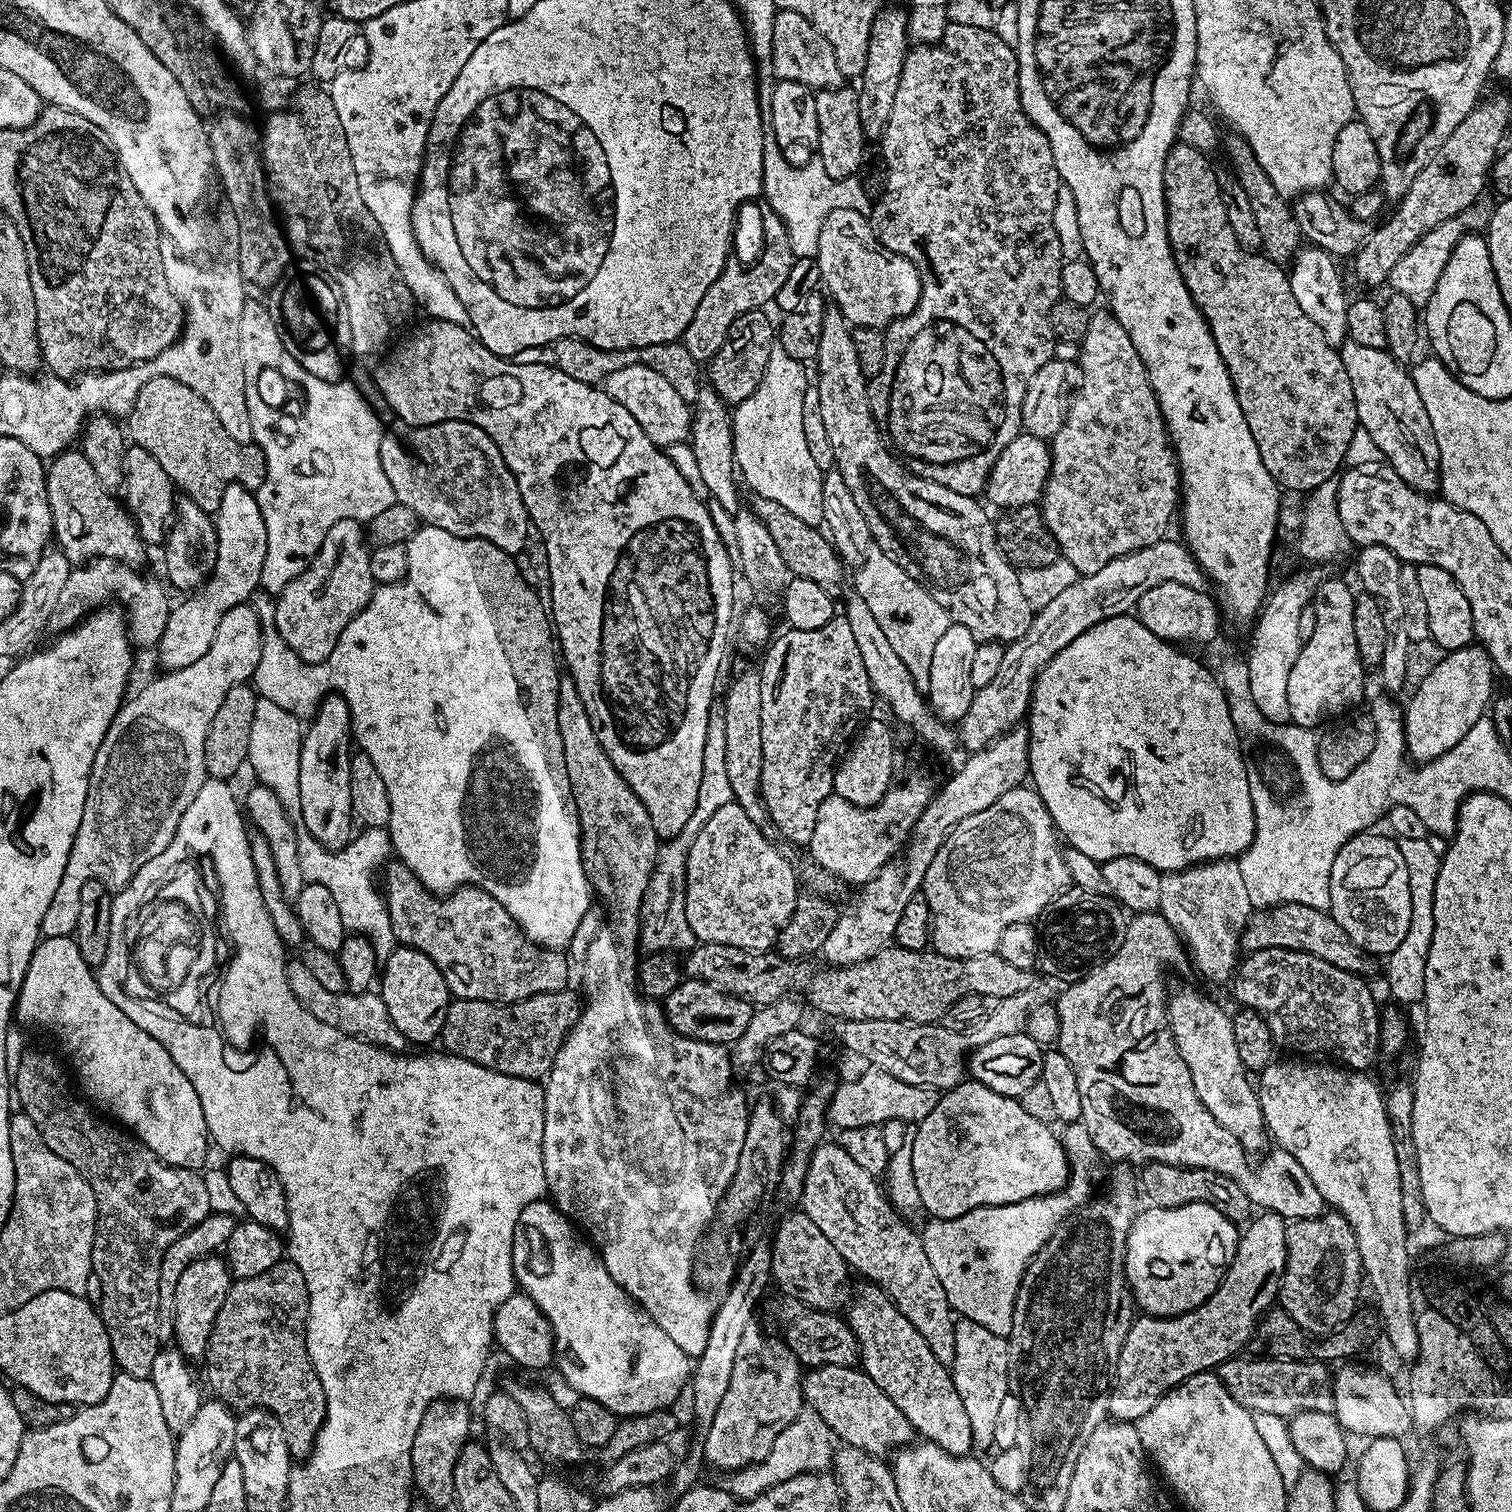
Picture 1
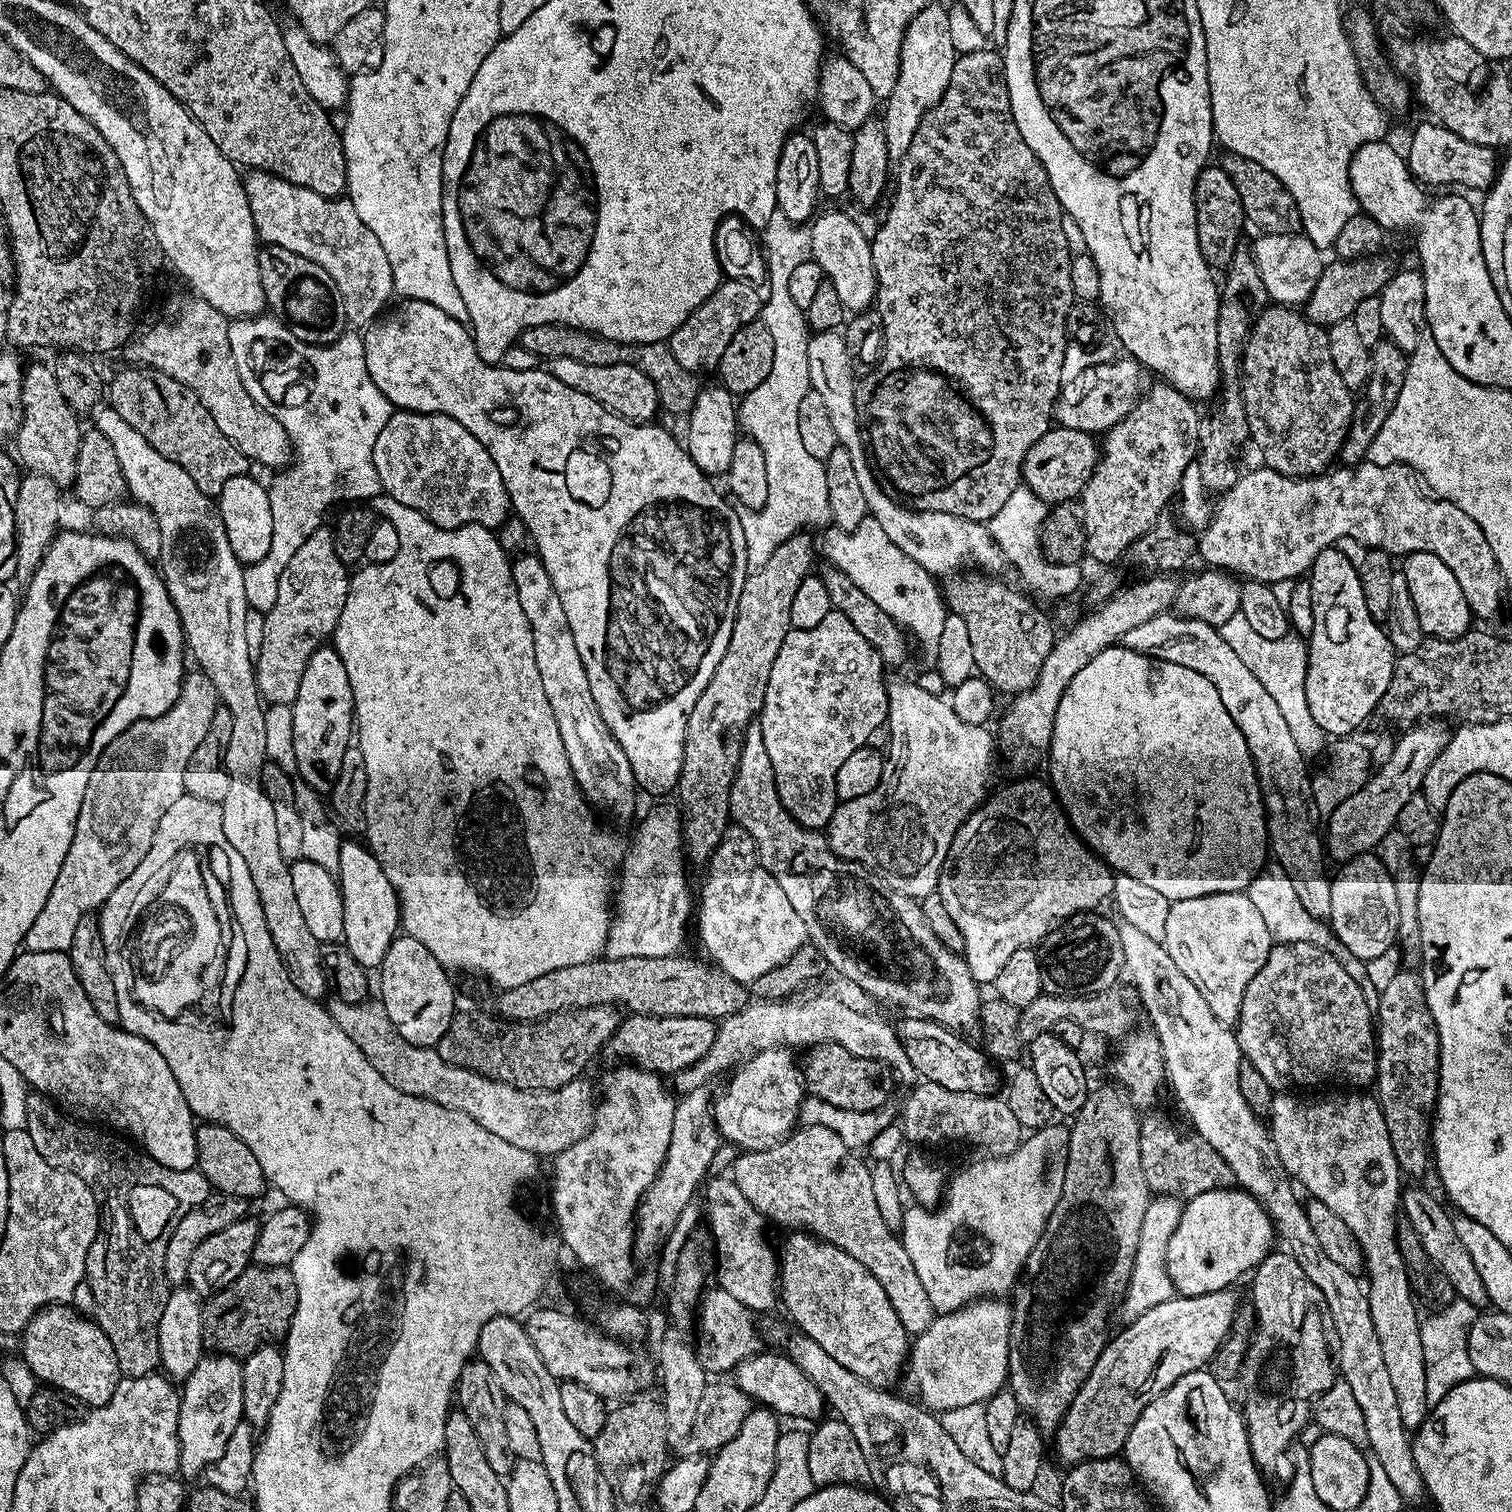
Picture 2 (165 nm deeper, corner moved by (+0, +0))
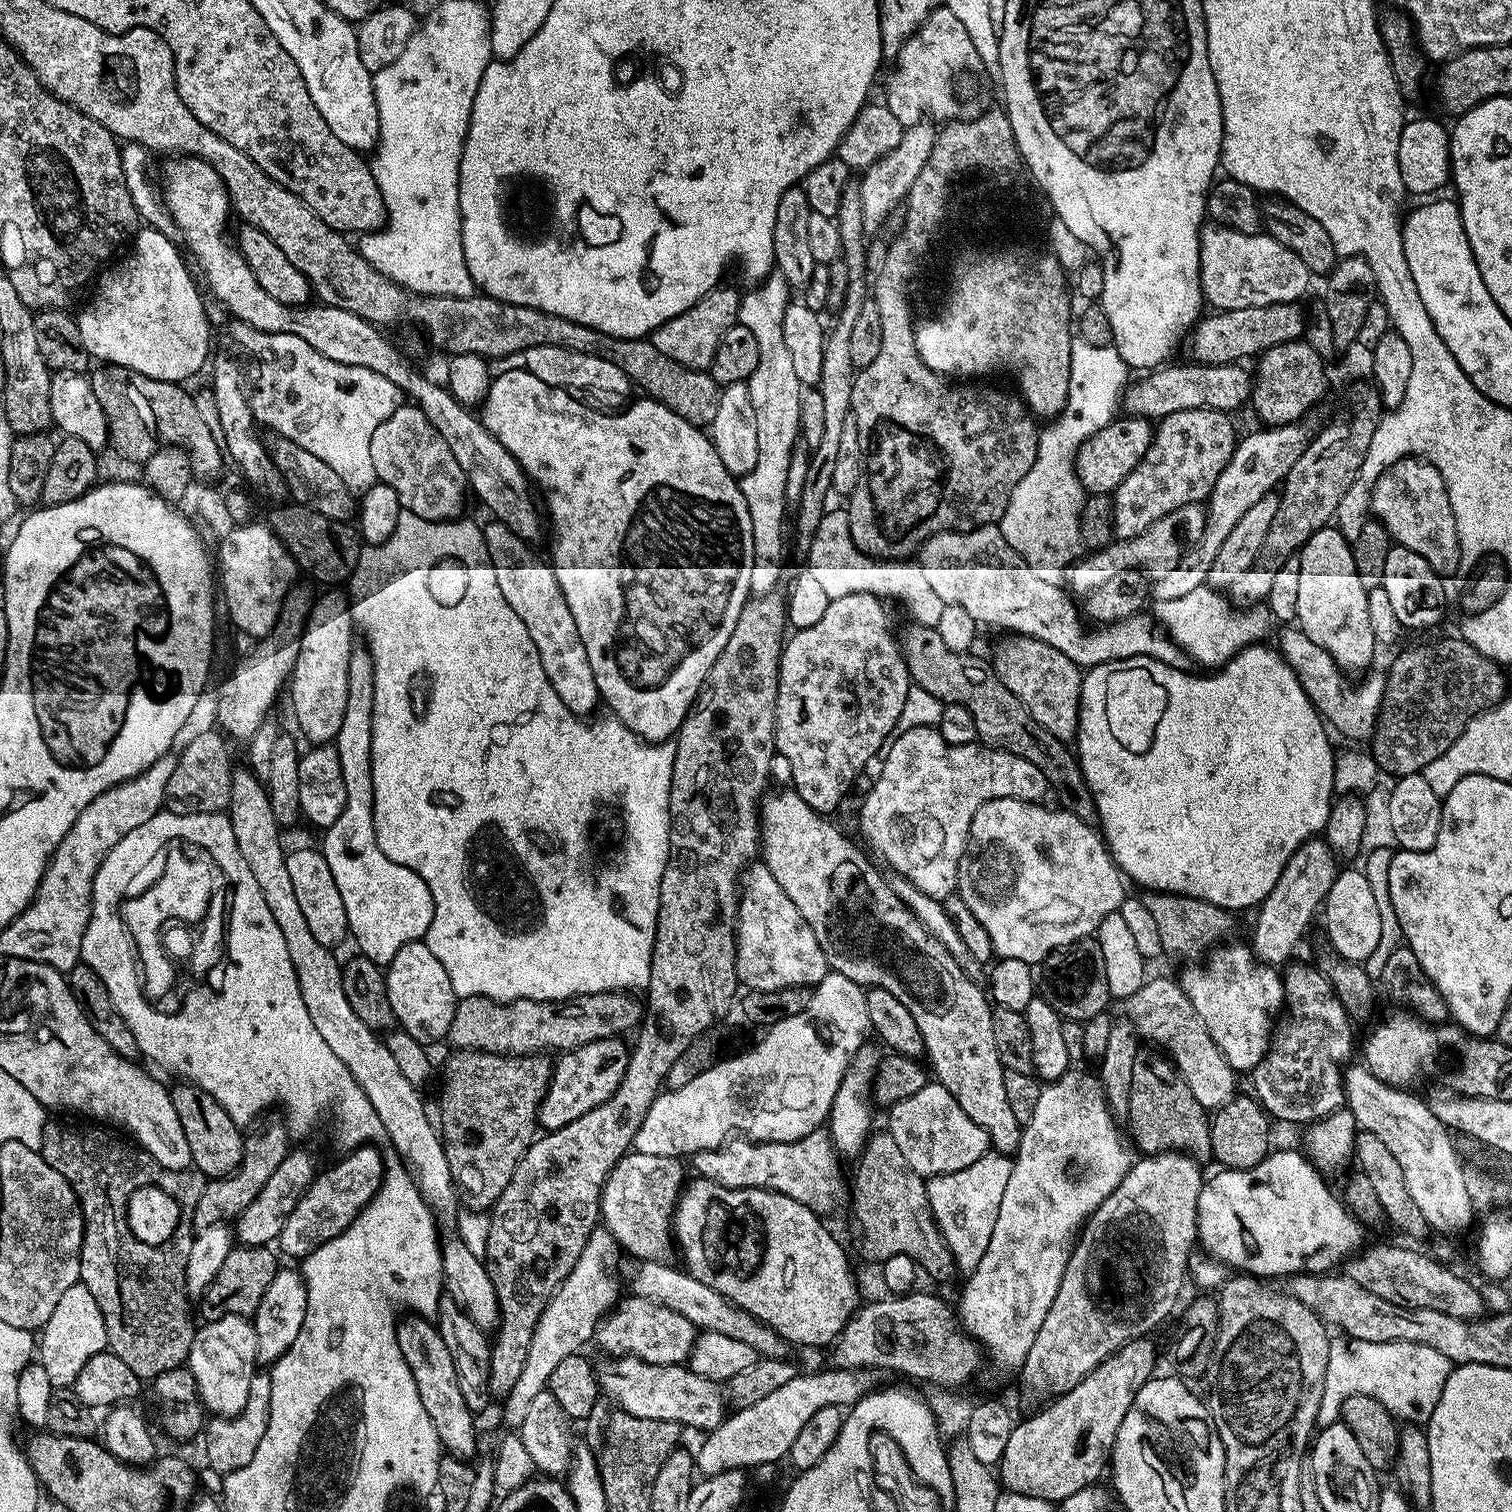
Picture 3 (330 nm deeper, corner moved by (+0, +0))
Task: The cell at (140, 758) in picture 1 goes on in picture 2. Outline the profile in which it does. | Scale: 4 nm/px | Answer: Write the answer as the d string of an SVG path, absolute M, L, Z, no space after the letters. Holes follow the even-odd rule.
M192 670L184 677L178 702L165 716L131 724L123 734L114 738L114 742L110 742L110 746L106 746L98 758L94 774L90 774L90 782L86 782L86 794L82 794L74 838L70 842L70 850L66 850L62 870L58 870L58 878L54 878L54 890L50 890L50 898L46 898L42 914L34 918L34 926L30 926L24 935L23 947L27 951L67 952L78 922L82 922L84 916L95 913L106 898L110 898L110 894L114 894L114 890L118 890L118 886L134 874L135 868L150 850L158 822L166 818L166 810L170 810L170 806L186 794L186 766L190 766L194 750L202 746L202 738L206 738L217 711L218 697L210 678L199 670Z

